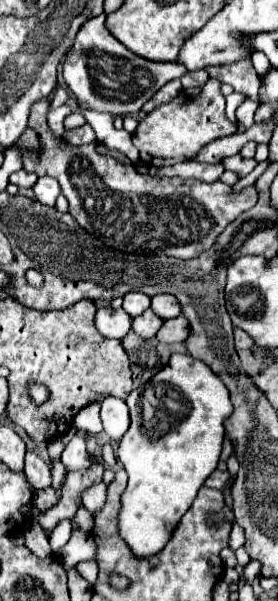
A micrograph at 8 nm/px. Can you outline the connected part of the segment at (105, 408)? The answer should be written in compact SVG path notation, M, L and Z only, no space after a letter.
M108 396L102 400L102 424L104 424L104 432L112 438L112 440L120 440L124 436L124 432L128 430L128 406L122 398L116 396Z

